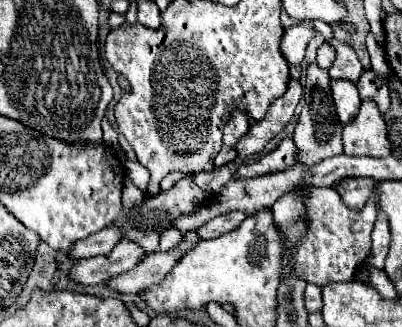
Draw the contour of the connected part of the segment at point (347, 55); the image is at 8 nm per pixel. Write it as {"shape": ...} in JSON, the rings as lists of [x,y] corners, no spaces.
{"shape":[[[330,38],[328,44],[336,50],[332,70],[328,70],[330,78],[344,78],[350,82],[358,82],[362,72],[364,72],[364,66],[360,64],[360,60],[358,60],[356,52],[350,48],[350,44],[336,40],[336,38]]]}

